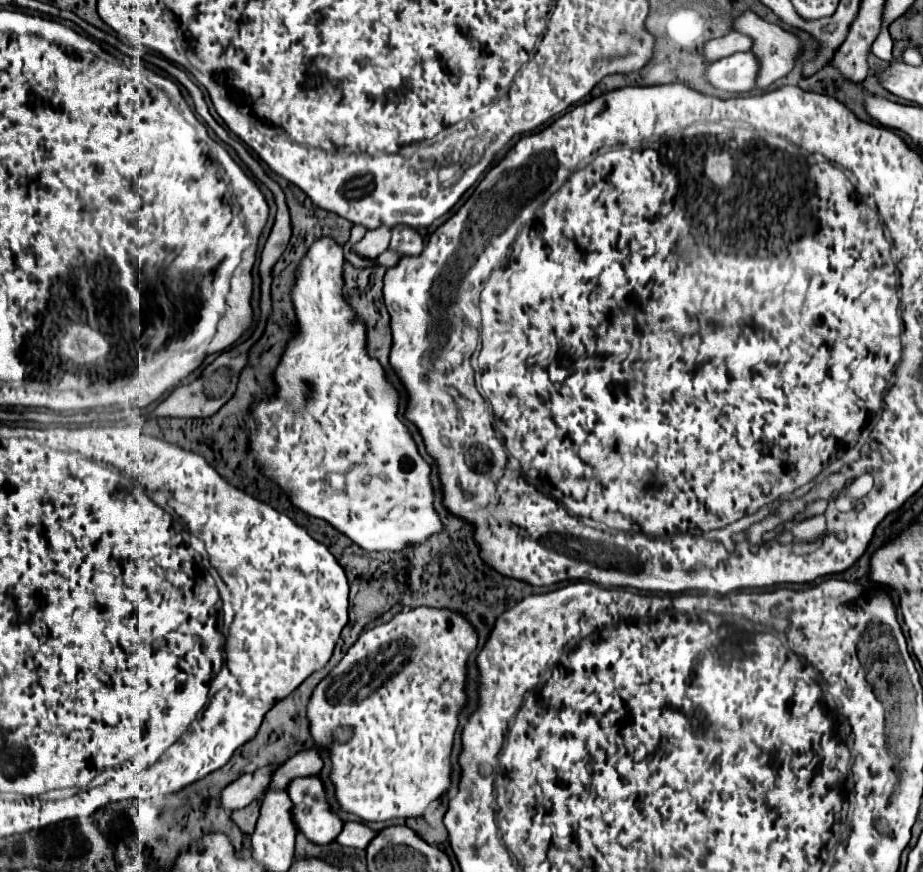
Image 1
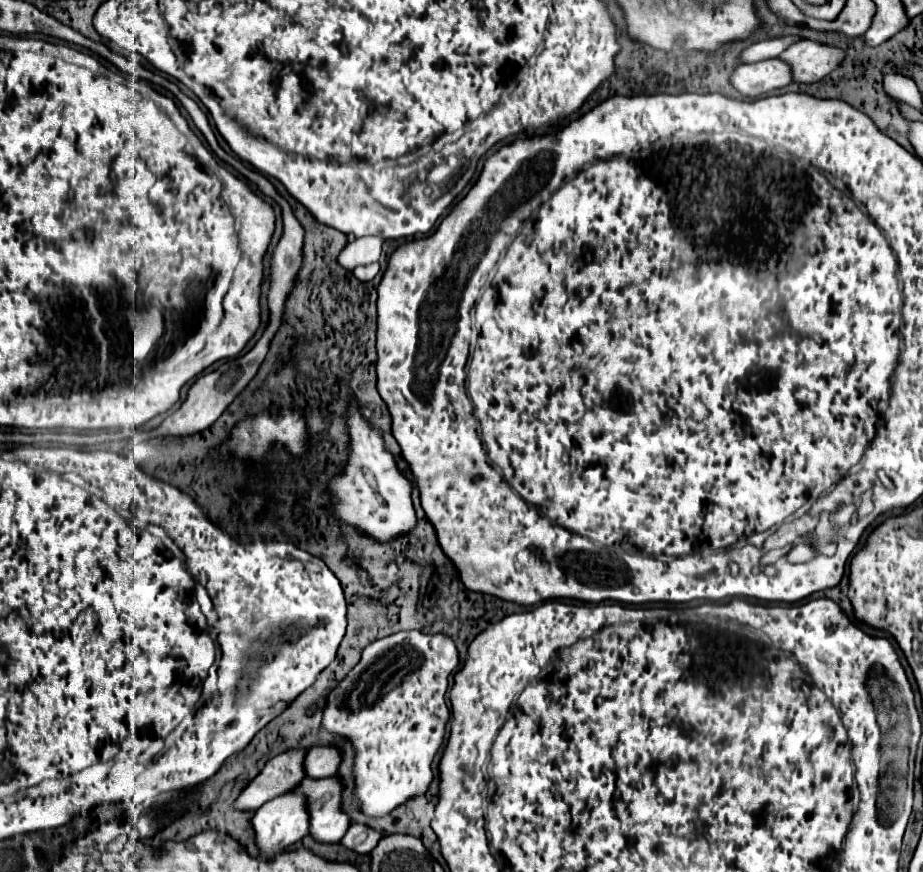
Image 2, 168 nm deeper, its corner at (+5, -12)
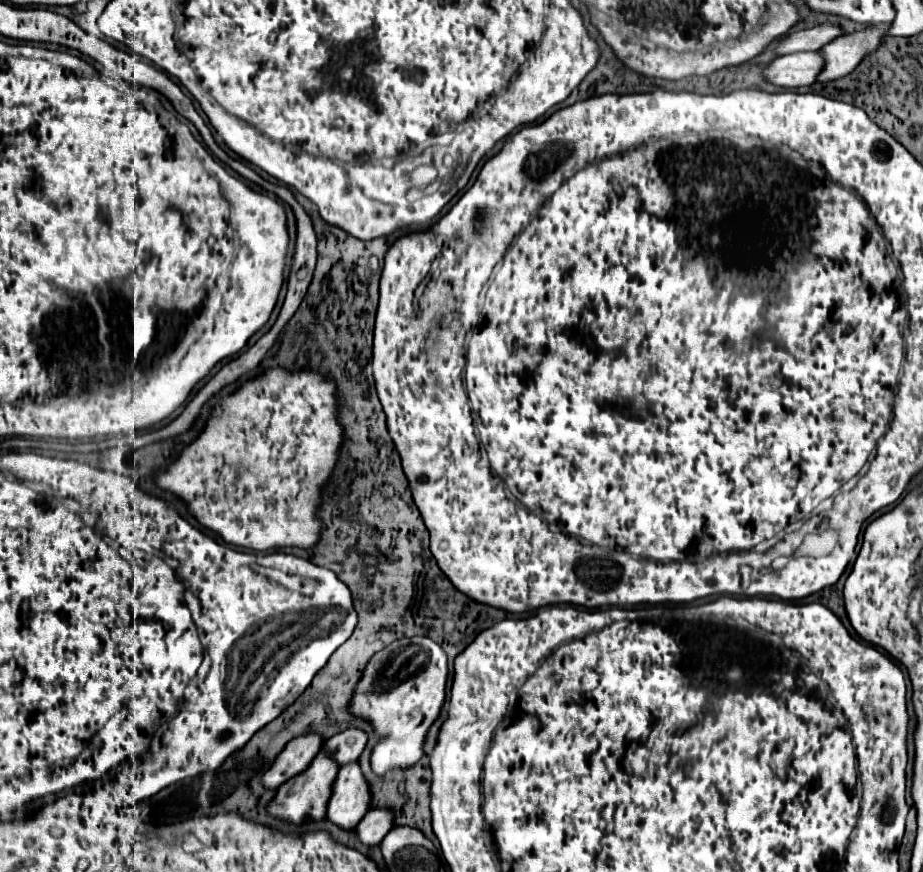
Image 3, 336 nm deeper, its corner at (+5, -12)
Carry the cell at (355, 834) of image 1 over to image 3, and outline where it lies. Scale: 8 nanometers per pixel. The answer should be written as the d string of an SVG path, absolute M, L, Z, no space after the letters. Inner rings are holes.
M391 808L369 810L355 828L361 842L367 846L379 844L385 838L385 834L393 828L393 818L395 818L395 812Z

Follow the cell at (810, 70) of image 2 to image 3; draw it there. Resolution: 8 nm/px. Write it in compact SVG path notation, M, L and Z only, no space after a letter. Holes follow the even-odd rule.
M873 24L865 30L843 34L837 40L829 42L827 48L821 50L821 54L825 56L825 68L821 72L821 78L817 80L829 82L853 72L867 54L875 52L881 46L881 40L887 32L889 24Z

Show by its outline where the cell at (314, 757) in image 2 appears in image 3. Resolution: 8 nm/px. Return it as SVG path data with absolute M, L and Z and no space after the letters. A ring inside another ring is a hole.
M349 728L349 730L343 730L337 736L325 740L325 746L331 750L337 764L343 766L343 764L355 762L361 756L361 752L365 750L367 738L369 738L367 732L357 730L357 728Z

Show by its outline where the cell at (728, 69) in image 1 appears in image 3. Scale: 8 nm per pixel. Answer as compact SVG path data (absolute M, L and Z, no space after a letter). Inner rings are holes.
M795 52L787 56L779 56L765 70L765 78L771 84L783 88L799 88L811 86L821 74L825 60L821 52Z

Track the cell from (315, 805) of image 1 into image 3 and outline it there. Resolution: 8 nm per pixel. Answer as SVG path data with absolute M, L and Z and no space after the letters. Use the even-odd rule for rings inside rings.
M359 762L345 764L333 784L333 796L329 800L327 818L345 830L353 830L367 814L369 804L371 792L359 768Z

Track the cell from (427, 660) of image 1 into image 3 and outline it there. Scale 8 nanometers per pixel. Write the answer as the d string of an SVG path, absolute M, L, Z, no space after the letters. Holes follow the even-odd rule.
M425 636L401 638L389 644L385 650L377 652L369 660L363 678L355 688L351 710L353 716L369 720L379 734L379 742L371 754L371 766L375 774L385 774L387 770L393 768L409 768L423 756L425 734L429 726L435 722L435 718L439 716L439 710L445 700L445 682L447 682L447 656L437 642Z

